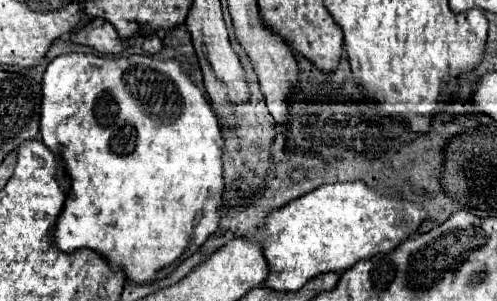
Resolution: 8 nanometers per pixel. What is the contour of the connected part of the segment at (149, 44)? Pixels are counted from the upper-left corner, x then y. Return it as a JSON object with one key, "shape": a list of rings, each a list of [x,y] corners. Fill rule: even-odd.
{"shape":[[[148,34],[148,36],[144,36],[144,42],[142,42],[142,50],[144,50],[144,52],[148,52],[148,54],[156,54],[160,48],[162,48],[162,40],[160,40],[156,34]]]}

